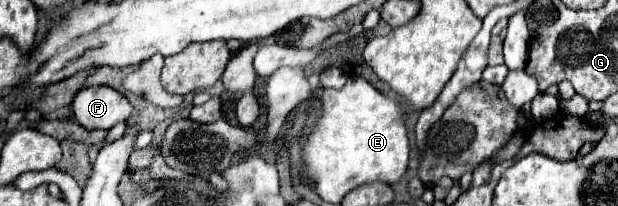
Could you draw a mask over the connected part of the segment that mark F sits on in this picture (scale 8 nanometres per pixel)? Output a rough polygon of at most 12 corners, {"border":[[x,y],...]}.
{"border":[[108,85],[84,87],[72,101],[76,123],[112,129],[134,111]]}

